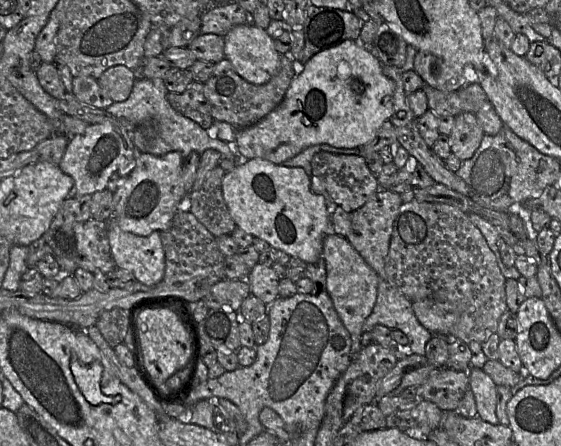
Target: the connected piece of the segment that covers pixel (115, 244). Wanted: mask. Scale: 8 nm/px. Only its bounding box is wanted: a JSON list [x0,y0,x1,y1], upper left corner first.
[108,220,165,285]

